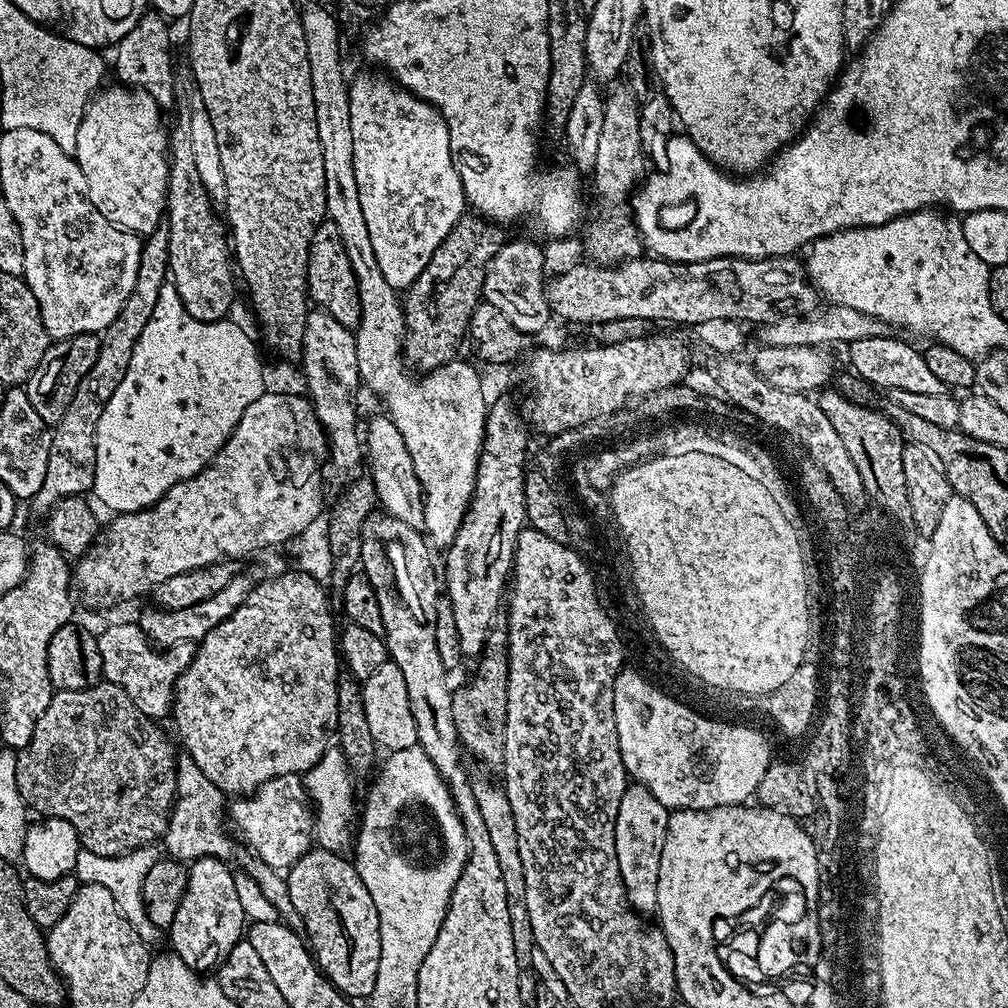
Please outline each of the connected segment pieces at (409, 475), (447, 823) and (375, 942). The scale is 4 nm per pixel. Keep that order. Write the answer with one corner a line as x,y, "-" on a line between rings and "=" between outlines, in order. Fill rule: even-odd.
386,414
374,417
368,424
366,468
367,464
372,471
370,479
376,487
376,498
383,511
406,522
411,528
420,528
424,522
424,493
420,491
410,450
406,450
402,434
398,434
398,426
394,426
394,422
=
414,743
406,750
391,753
387,758
389,760
379,765
371,781
376,792
369,788
367,792
372,796
388,796
388,804
404,804
404,800
412,800
412,796
420,796
420,800
424,800
424,804
428,804
428,808
436,812
436,820
444,824
444,836
448,836
448,844
452,844
452,840
461,840
464,836
464,827
460,821
460,815
456,812
450,790
438,774
434,762
426,758
426,750
422,750
419,744
=
316,846
298,858
293,868
287,869
286,879
290,902
294,902
294,910
298,910
303,935
320,971
345,996
367,998
374,990
374,982
378,978
380,923
378,910
374,910
374,898
370,898
370,890
366,890
353,861
339,852
328,852
325,848

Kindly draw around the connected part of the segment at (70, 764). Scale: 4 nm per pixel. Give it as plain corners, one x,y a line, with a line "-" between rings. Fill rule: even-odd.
101,682
90,686
86,690
59,690
53,691
50,706
42,710
42,718
34,726
34,734
30,734
28,745
16,752
16,773
18,774
18,790
22,794
25,805
33,813
47,818
53,816
59,820
70,822
70,826
76,828
80,839
81,849
102,856
125,856
132,849
147,848
155,845
168,831
168,814
172,811
172,802
176,798
176,765
178,763
178,752
172,749
170,741
164,737
160,728
155,728
153,721
141,714
138,706
130,702
126,690
117,684

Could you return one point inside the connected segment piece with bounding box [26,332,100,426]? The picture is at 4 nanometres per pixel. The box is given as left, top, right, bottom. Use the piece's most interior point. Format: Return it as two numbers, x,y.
50,386

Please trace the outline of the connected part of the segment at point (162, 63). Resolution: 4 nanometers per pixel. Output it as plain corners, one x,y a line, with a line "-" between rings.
155,10
145,11
140,21
114,45
116,74
127,87
148,92
168,110
172,104
172,91
176,88
176,72
172,69
172,36
168,33
169,21

